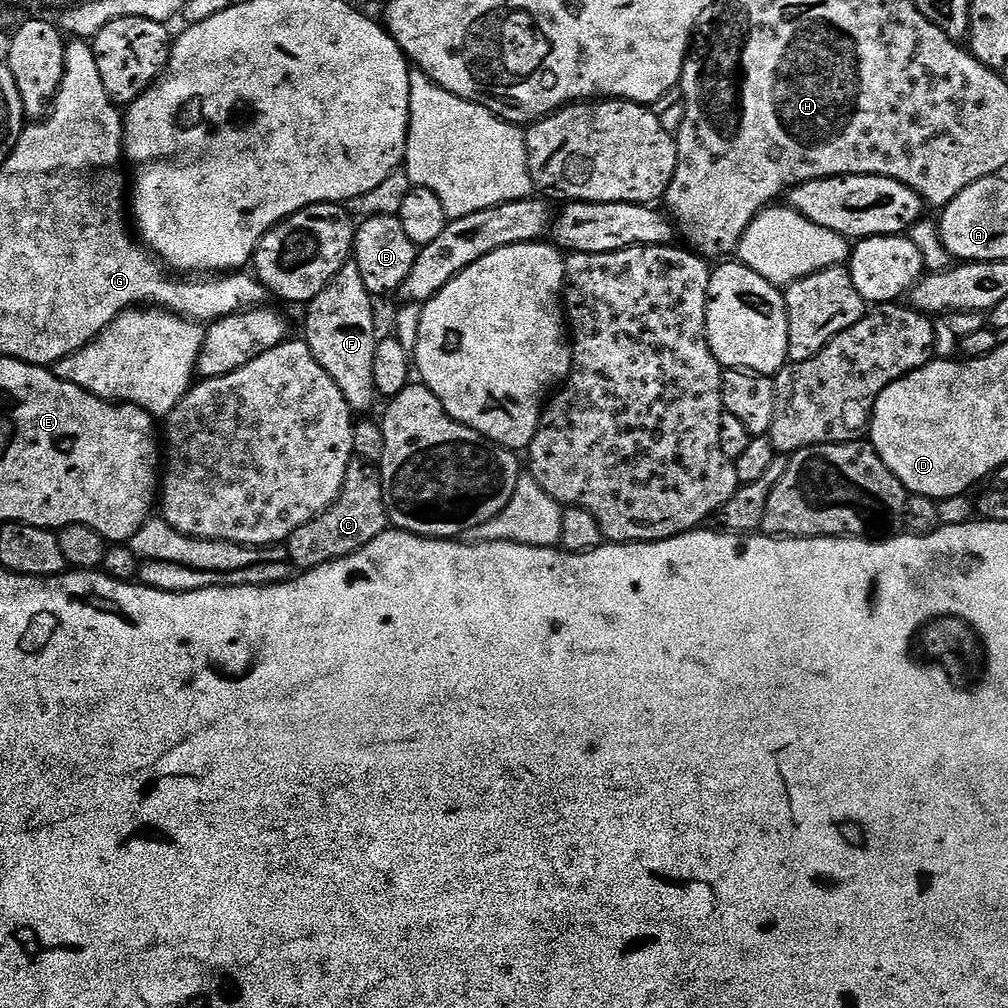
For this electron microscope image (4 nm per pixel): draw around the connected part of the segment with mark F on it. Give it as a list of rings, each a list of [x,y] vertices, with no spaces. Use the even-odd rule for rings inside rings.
[[[349,262],[346,266],[342,266],[342,270],[338,270],[338,274],[334,274],[334,278],[330,278],[326,290],[322,290],[318,298],[314,298],[306,305],[305,312],[308,313],[304,316],[304,333],[302,333],[304,343],[310,346],[310,354],[314,354],[318,366],[322,366],[322,370],[326,370],[330,378],[334,378],[338,390],[342,390],[346,402],[356,414],[368,414],[372,403],[378,400],[374,386],[374,350],[378,333],[376,333],[376,312],[372,309],[372,304],[374,297],[363,285],[362,274],[358,274],[358,266],[354,262]]]

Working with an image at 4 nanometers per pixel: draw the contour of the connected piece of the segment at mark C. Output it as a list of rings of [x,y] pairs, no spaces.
[[[356,458],[346,470],[344,485],[336,501],[320,516],[306,522],[306,526],[298,526],[298,530],[290,534],[286,542],[286,560],[296,570],[317,568],[326,562],[334,562],[362,550],[362,546],[374,542],[374,538],[389,531],[389,528],[382,498],[380,469],[376,464],[368,464]]]

